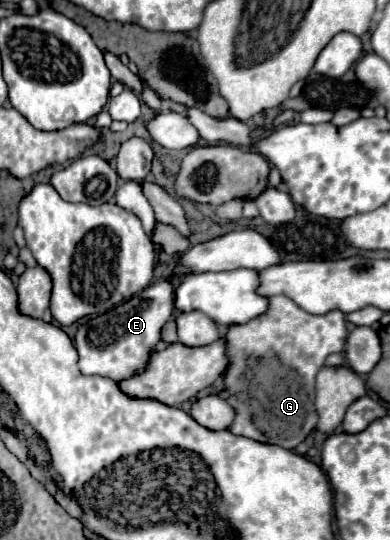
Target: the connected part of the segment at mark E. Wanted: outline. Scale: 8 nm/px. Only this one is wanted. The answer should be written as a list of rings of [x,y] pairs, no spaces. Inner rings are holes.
[[[160,277],[156,283],[120,303],[112,311],[92,317],[82,323],[74,335],[74,347],[78,351],[78,367],[84,375],[110,377],[114,381],[142,371],[150,357],[150,347],[160,341],[160,329],[174,311],[174,285],[172,279]]]

